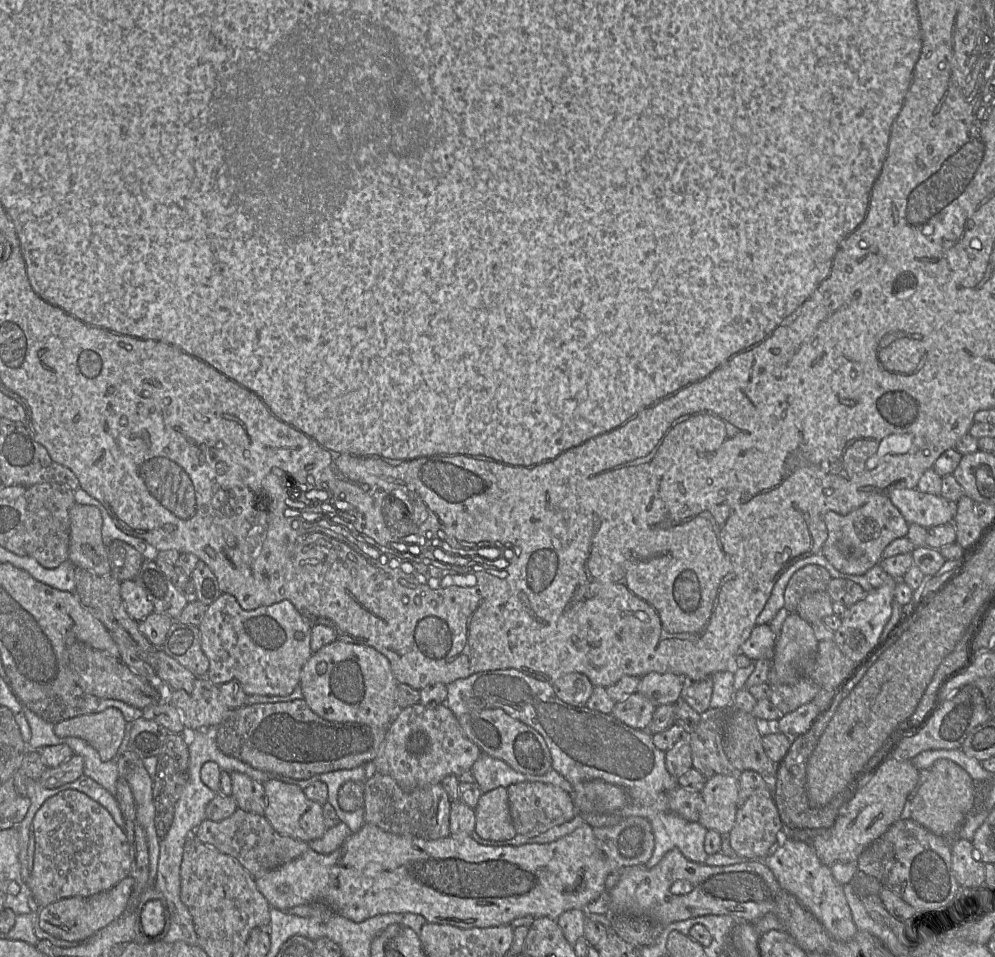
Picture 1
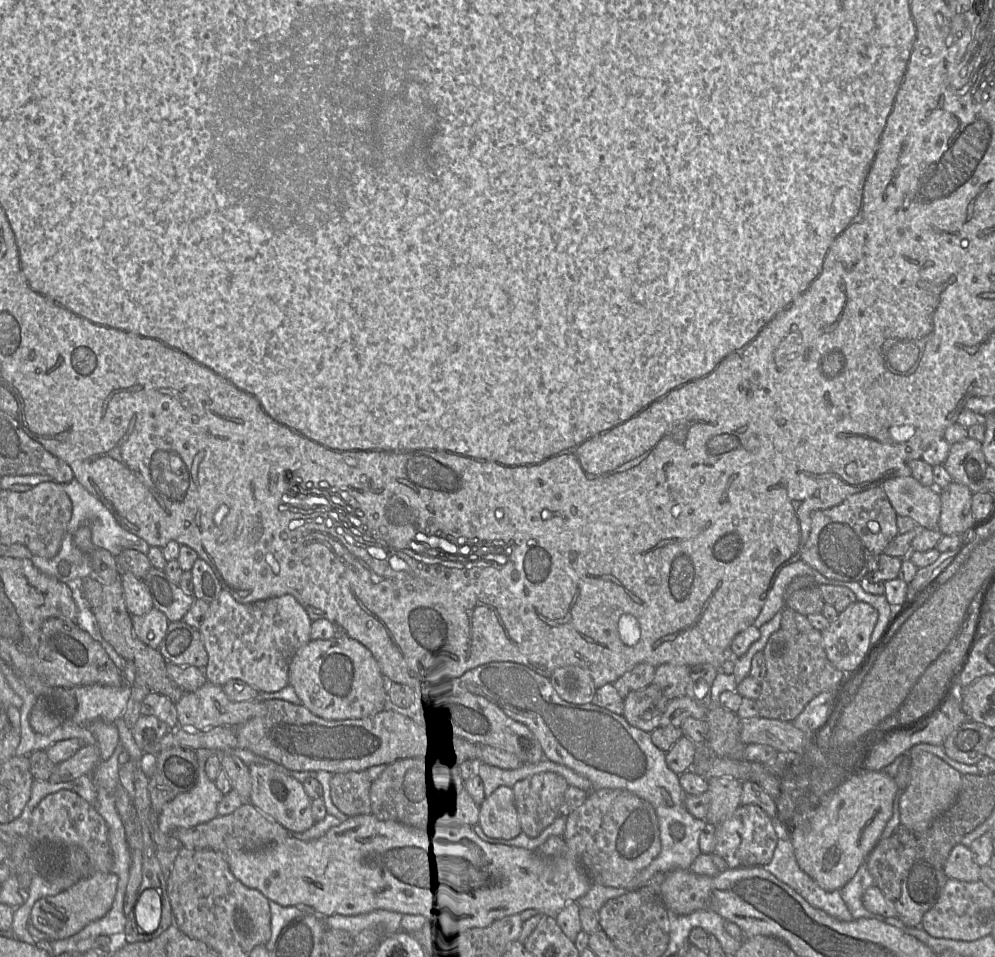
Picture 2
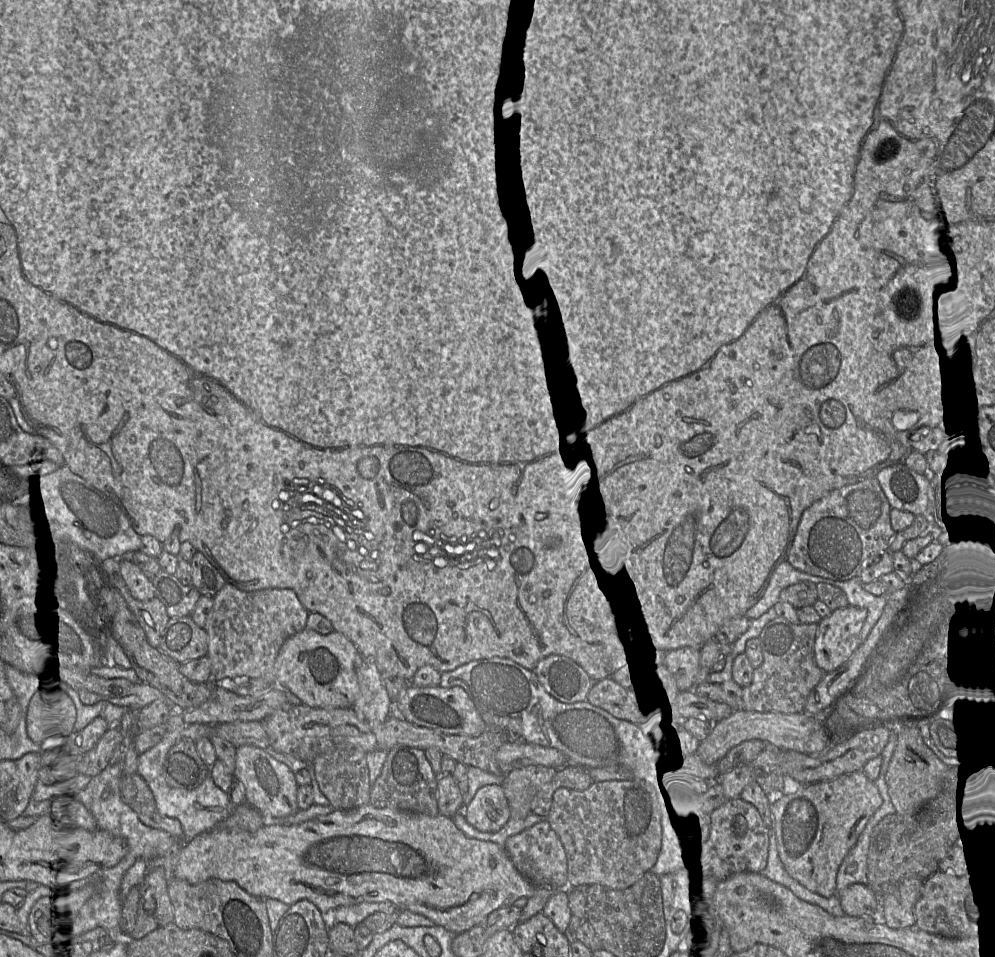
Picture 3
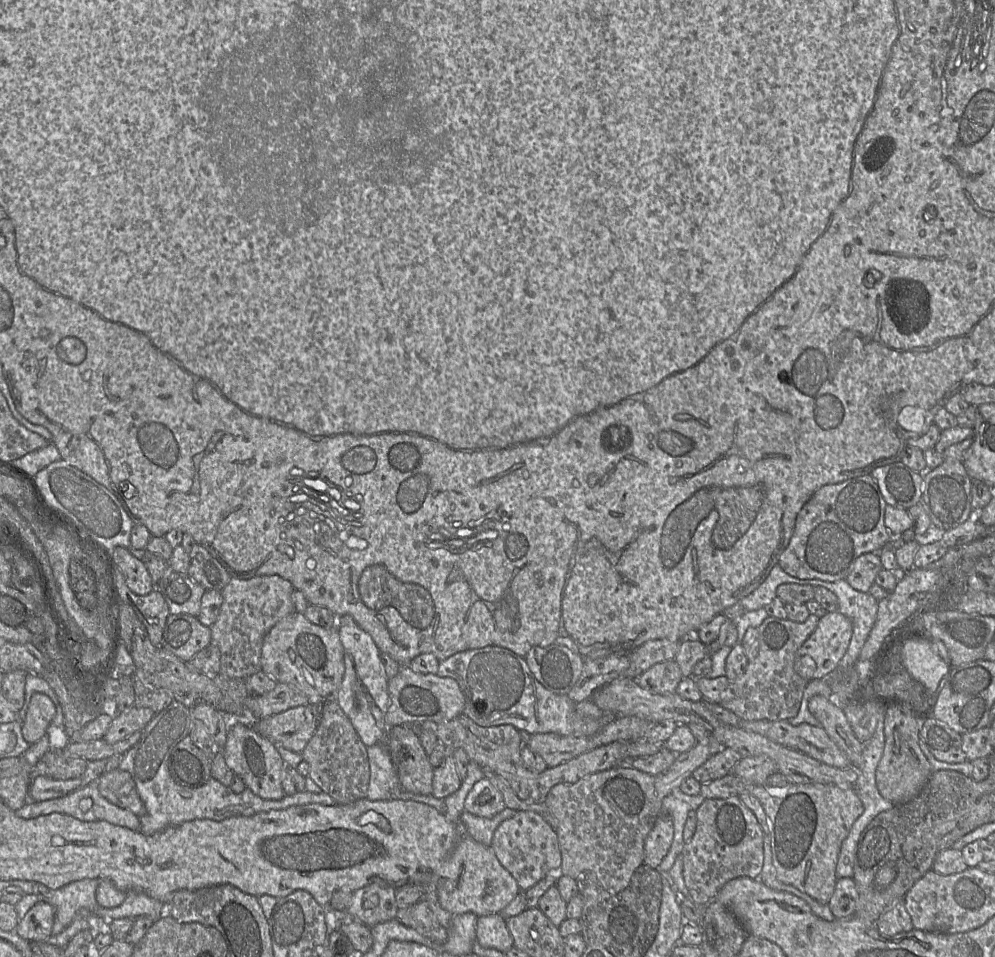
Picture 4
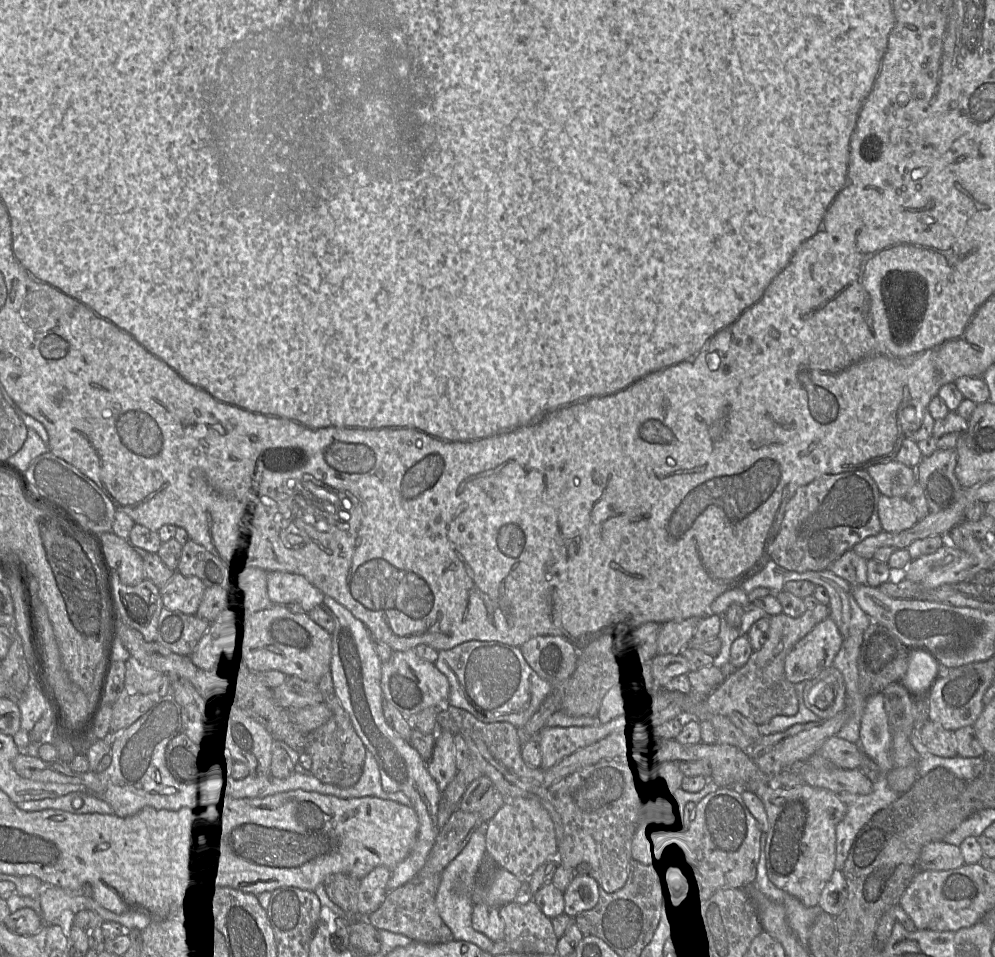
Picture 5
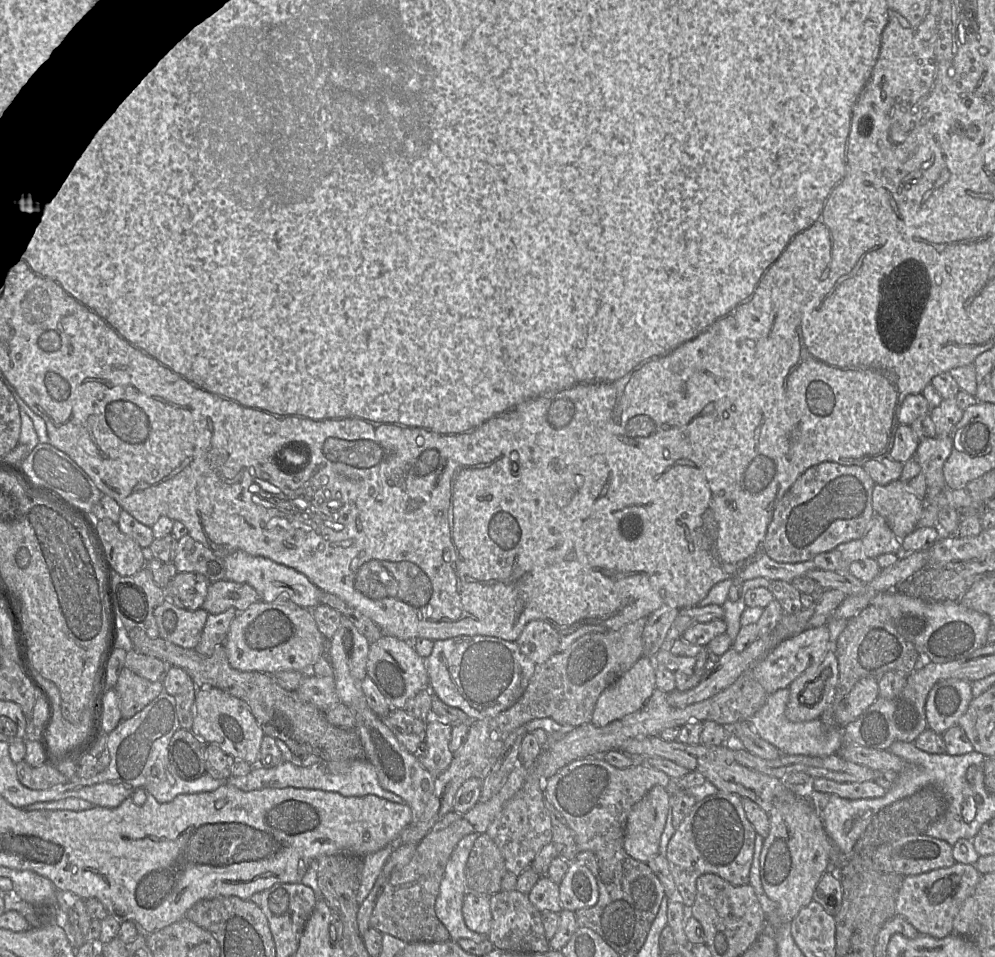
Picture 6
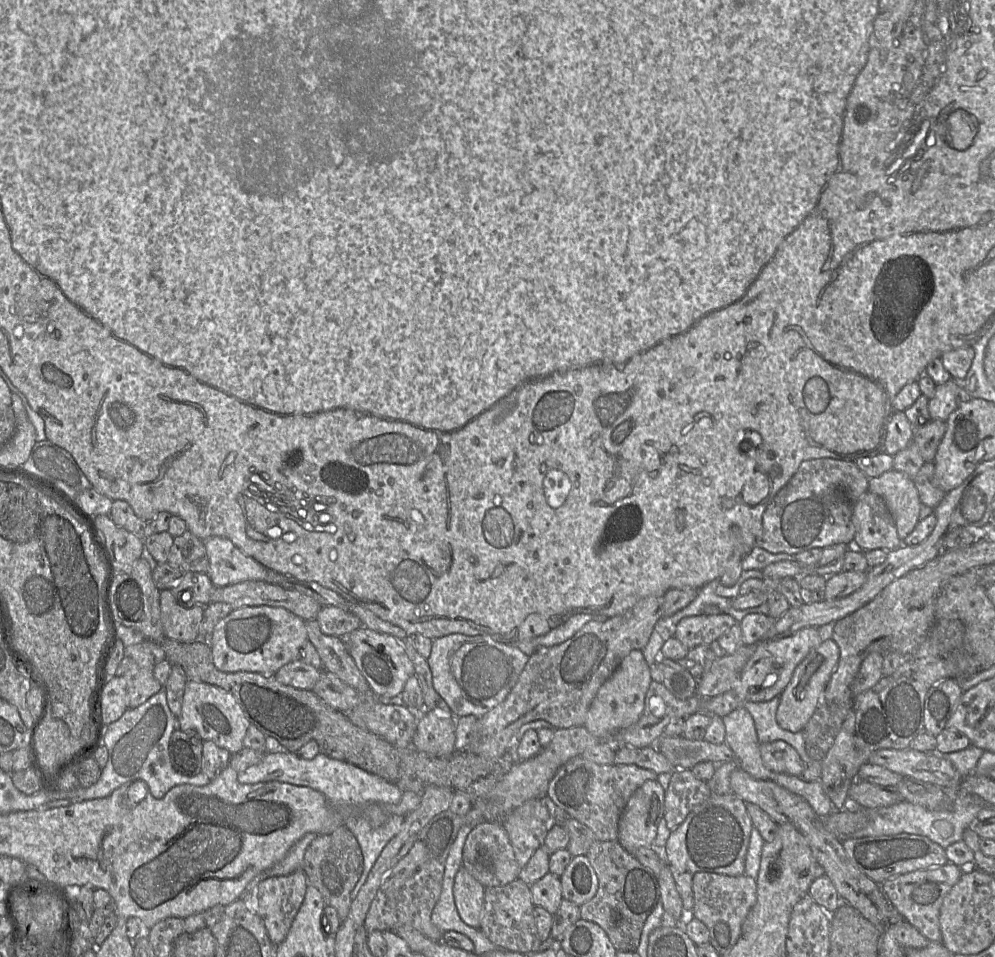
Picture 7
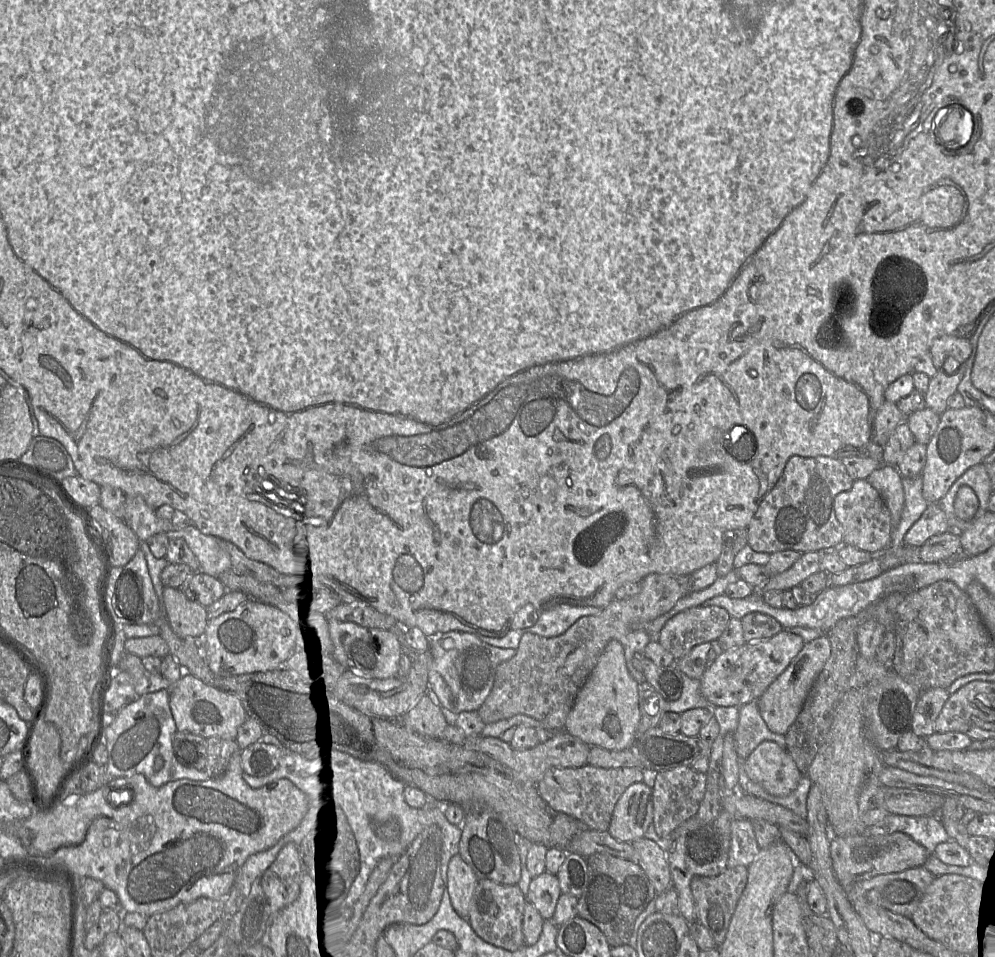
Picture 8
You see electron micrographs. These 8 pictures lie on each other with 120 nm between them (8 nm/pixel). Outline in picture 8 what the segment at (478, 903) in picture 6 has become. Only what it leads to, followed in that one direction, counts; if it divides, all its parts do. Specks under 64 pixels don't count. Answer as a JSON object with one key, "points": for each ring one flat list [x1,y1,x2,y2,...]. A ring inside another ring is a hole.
{"points":[[459,853,449,862,447,878,451,904,458,915,467,919,470,902,479,879]]}

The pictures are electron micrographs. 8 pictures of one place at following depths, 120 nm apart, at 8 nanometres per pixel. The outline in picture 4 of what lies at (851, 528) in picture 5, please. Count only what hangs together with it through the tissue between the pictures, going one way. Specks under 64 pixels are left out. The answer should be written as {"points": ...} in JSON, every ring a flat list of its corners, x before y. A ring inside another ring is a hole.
{"points":[[870,474,822,486,797,514,793,534,778,564,800,579,846,580,859,556,891,547,894,536,885,525,886,505]]}

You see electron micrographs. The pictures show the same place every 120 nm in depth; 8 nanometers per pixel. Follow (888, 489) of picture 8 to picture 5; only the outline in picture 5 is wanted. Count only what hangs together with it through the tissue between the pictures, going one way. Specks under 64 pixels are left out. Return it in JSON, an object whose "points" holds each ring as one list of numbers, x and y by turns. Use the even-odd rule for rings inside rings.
{"points":[[881,494,878,500,878,515,882,529,887,532,901,532,918,521,914,508,905,497]]}

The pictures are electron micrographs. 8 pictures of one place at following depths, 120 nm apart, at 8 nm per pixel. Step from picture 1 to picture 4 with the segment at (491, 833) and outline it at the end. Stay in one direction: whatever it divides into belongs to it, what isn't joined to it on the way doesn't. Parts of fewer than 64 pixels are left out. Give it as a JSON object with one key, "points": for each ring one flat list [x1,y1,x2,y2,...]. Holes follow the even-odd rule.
{"points":[[487,777,474,784,464,802,465,811,476,816,492,818,505,808,502,794]]}

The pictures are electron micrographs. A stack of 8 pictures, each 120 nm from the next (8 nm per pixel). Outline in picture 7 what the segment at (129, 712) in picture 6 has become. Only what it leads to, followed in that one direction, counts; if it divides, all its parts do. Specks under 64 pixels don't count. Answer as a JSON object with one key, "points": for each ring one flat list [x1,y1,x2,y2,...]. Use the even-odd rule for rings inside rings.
{"points":[[124,656,116,676,126,681,127,708,136,708,162,690,152,671,140,667,133,659]]}

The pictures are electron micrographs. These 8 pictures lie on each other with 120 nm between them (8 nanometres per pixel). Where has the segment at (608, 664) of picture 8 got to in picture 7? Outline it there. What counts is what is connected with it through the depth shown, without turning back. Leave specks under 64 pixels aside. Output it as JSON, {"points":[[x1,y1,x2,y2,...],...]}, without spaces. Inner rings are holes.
{"points":[[632,650,599,688,583,726,592,735,607,741,617,731,635,724,643,711,645,696,651,682,649,666,642,651]]}

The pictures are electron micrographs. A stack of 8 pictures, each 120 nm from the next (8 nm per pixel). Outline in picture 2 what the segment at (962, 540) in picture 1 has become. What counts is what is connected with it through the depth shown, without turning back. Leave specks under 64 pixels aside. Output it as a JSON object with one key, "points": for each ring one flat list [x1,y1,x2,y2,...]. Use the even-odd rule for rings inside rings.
{"points":[[955,481,938,490,941,498,938,530,943,535,966,535,966,538,978,523,972,513,973,492,967,486]]}

